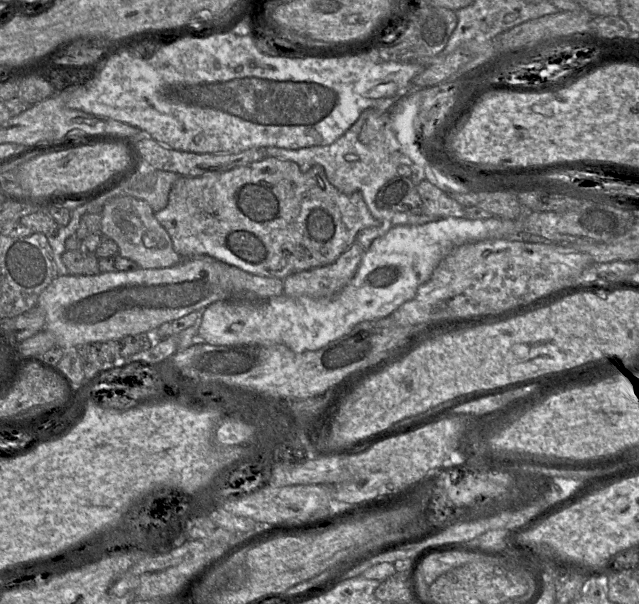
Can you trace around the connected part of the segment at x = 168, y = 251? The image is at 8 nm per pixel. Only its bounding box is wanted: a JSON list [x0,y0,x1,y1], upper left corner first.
[101,196,183,268]

